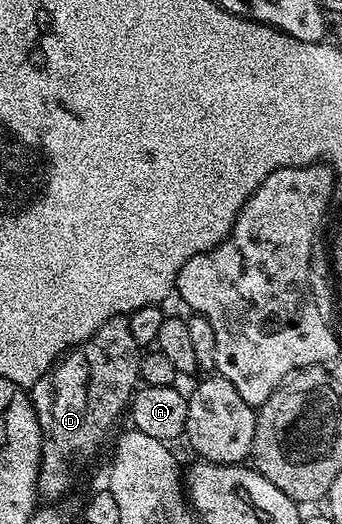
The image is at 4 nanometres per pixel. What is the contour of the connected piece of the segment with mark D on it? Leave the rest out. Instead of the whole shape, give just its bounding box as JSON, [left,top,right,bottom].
[31,315,142,502]

